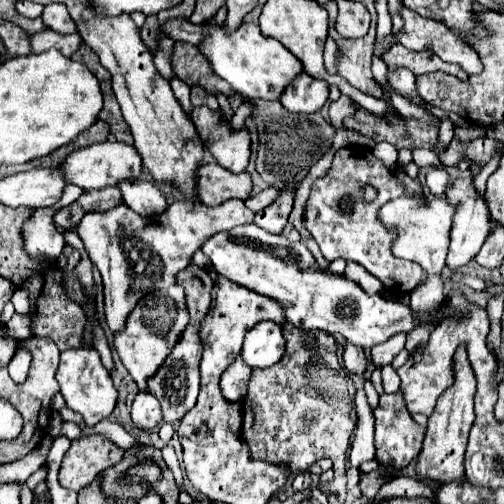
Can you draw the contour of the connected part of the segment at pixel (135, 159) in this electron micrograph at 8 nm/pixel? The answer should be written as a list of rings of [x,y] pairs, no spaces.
[[[102,142],[102,144],[92,144],[86,148],[74,150],[60,164],[60,168],[64,170],[64,180],[84,190],[116,186],[120,180],[134,180],[140,176],[140,166],[142,166],[140,154],[136,152],[134,146],[128,146],[124,142]]]

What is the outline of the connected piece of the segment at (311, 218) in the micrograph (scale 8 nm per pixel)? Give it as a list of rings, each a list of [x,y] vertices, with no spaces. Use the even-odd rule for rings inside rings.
[[[362,146],[340,148],[332,160],[328,174],[312,184],[310,196],[304,206],[304,224],[306,230],[318,242],[326,260],[330,262],[336,258],[354,260],[362,264],[372,276],[376,276],[384,284],[384,288],[394,292],[412,292],[421,282],[422,268],[416,262],[408,262],[392,256],[392,248],[390,248],[392,236],[386,232],[386,228],[380,224],[376,216],[378,208],[388,200],[412,192],[422,194],[422,186],[418,180],[406,176],[400,164],[396,166],[382,164],[372,154],[370,148],[362,148]],[[368,184],[378,190],[378,198],[366,204],[360,200],[360,188]]]

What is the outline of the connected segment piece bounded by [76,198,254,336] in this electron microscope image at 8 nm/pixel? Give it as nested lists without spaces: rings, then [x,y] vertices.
[[[238,198],[226,200],[218,206],[174,202],[164,214],[144,218],[126,204],[118,204],[104,212],[84,214],[76,232],[82,238],[92,264],[100,270],[104,284],[104,316],[114,336],[124,330],[128,312],[134,310],[140,298],[154,290],[172,286],[178,272],[190,266],[194,252],[200,250],[210,236],[222,230],[232,230],[238,224],[250,224],[252,220],[254,212]]]

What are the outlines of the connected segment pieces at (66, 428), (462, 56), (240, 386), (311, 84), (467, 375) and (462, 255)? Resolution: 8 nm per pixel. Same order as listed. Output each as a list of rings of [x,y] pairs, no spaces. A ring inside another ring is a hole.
[[[64,422],[62,428],[60,428],[60,434],[58,436],[66,436],[68,440],[76,440],[82,436],[82,430],[74,424],[74,422]]]
[[[402,8],[400,10],[400,16],[404,20],[404,26],[402,30],[394,36],[394,34],[388,34],[384,36],[384,40],[380,44],[374,44],[374,56],[382,56],[386,50],[390,50],[390,46],[394,44],[402,44],[406,46],[408,50],[416,50],[416,52],[424,52],[424,50],[432,50],[436,56],[440,56],[444,62],[454,62],[454,64],[460,64],[464,68],[466,74],[480,74],[480,58],[476,54],[474,48],[468,48],[468,44],[464,44],[450,28],[446,28],[442,22],[436,22],[436,20],[430,20],[430,18],[422,18],[420,14],[408,10],[408,8]]]
[[[240,356],[226,368],[226,372],[220,378],[220,390],[222,390],[222,396],[226,402],[236,404],[244,398],[250,374],[252,374],[252,370],[244,368],[244,362],[240,360]]]
[[[298,74],[282,92],[280,104],[288,108],[288,112],[310,114],[324,106],[328,100],[328,82],[312,80],[312,76]]]
[[[458,346],[454,358],[454,382],[452,386],[440,396],[440,400],[436,402],[436,408],[432,412],[432,416],[428,418],[428,432],[426,432],[426,438],[424,438],[424,448],[420,452],[420,458],[418,458],[418,474],[424,476],[424,478],[432,478],[436,482],[452,482],[452,480],[460,480],[464,478],[464,452],[466,452],[466,444],[468,444],[468,432],[474,424],[474,392],[476,392],[476,378],[474,378],[474,370],[470,366],[470,360],[468,360],[468,352],[462,346]]]
[[[472,176],[454,178],[446,190],[446,200],[448,200],[448,204],[452,204],[456,208],[454,218],[452,218],[452,228],[450,228],[450,250],[448,250],[446,266],[450,270],[456,270],[456,268],[468,264],[480,252],[486,236],[490,234],[490,212],[488,212],[486,202],[478,196]]]

